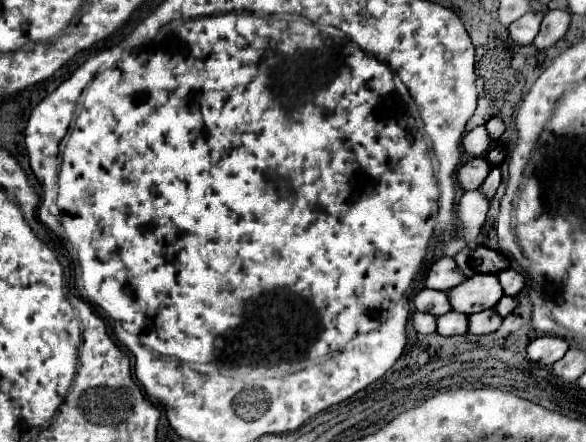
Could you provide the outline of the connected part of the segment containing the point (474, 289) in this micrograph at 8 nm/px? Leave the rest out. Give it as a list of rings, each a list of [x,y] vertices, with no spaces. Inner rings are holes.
[[[474,274],[464,284],[452,288],[448,296],[456,312],[476,314],[494,308],[504,292],[496,274]]]

